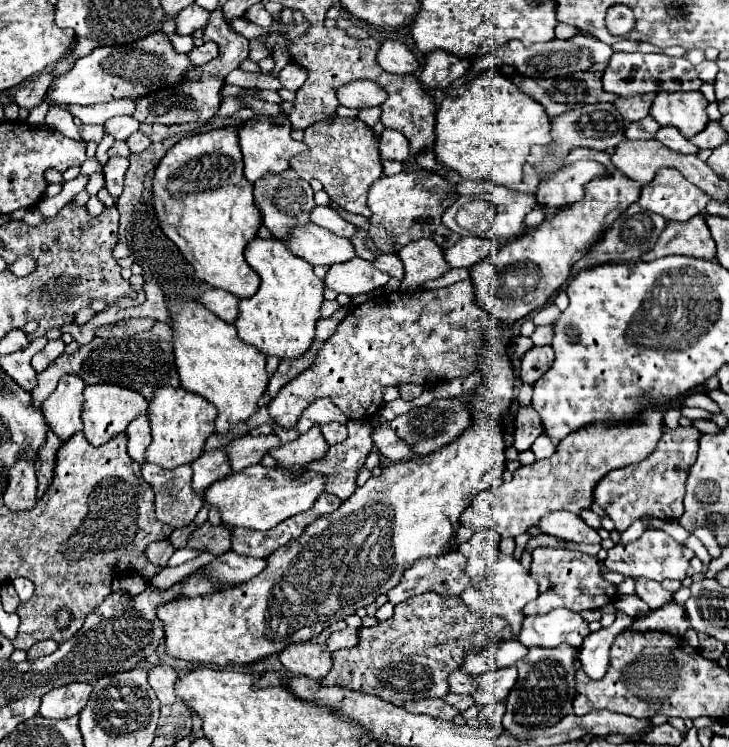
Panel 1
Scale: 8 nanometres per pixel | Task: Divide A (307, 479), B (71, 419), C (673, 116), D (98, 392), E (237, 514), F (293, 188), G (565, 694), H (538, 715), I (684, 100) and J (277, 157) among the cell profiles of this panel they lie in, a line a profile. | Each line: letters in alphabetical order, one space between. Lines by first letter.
A E
B
C I
D
F
G H
J

